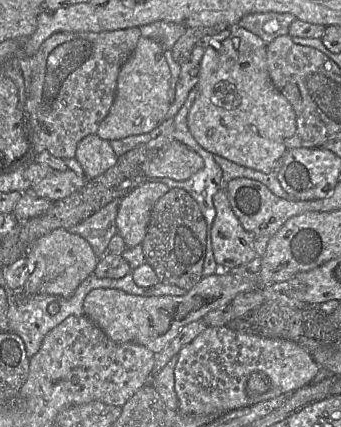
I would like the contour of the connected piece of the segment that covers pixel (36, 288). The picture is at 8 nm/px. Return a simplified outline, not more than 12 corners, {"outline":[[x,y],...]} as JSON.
{"outline":[[57,228],[26,253],[28,295],[70,298],[99,258]]}

